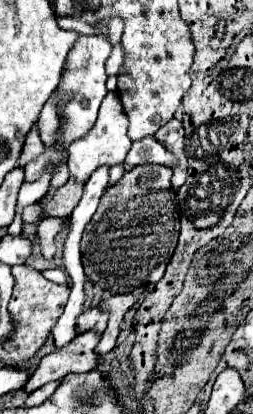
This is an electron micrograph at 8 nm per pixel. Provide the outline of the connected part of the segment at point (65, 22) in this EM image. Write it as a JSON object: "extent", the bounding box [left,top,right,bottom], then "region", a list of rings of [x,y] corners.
{"extent":[56,16,96,35],"region":[[[58,16],[56,20],[58,20],[60,28],[64,28],[64,30],[75,31],[85,35],[92,35],[96,33],[96,30],[89,26],[88,23],[76,20],[74,16]]]}

